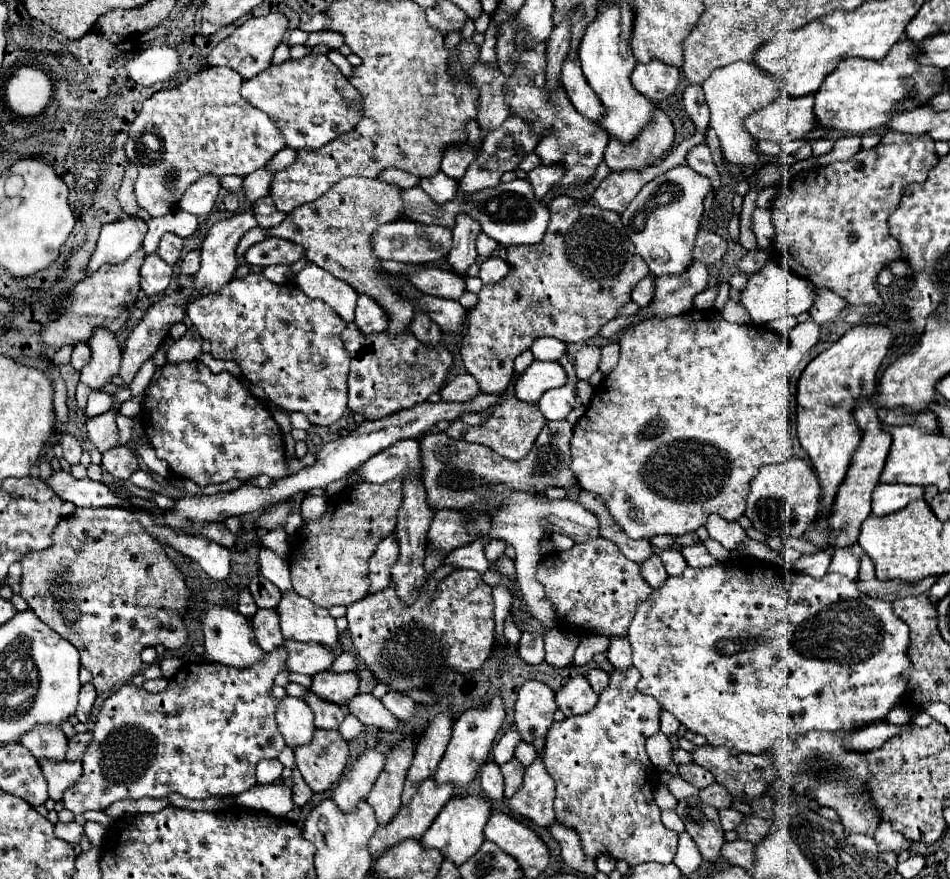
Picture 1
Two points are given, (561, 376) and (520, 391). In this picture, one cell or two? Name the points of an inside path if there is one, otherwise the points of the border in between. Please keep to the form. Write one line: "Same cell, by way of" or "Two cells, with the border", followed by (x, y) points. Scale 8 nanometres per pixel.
Same cell, by way of (546, 373)

